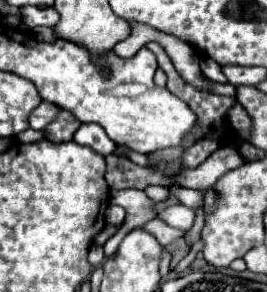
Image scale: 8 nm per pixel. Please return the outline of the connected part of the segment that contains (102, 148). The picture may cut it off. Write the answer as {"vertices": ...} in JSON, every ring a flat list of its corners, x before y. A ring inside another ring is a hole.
{"vertices":[[79,125,79,129,73,135,73,141,87,145,101,155,109,155,115,151,115,143,107,137,107,133,101,129,101,125]]}

